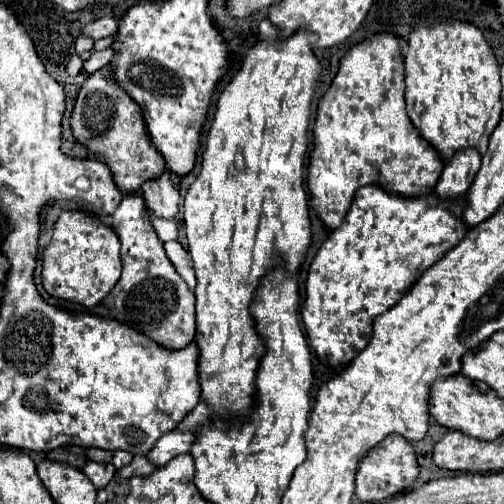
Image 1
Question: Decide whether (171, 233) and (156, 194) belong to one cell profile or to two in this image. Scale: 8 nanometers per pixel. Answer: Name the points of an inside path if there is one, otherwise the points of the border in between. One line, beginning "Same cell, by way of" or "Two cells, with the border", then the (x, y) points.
Two cells, with the border (148, 211), (151, 211), (153, 214), (156, 214), (159, 218), (177, 219)

